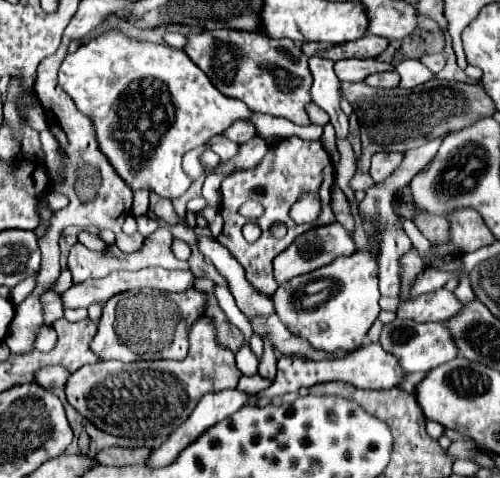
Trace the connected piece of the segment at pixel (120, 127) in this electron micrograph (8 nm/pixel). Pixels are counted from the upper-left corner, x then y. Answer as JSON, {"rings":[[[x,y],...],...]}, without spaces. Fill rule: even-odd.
{"rings":[[[119,28],[107,30],[93,40],[81,44],[81,48],[67,56],[59,68],[59,86],[71,96],[77,110],[91,118],[93,130],[97,136],[99,150],[107,156],[109,164],[115,172],[129,184],[131,190],[151,190],[163,198],[179,198],[189,186],[191,178],[187,178],[181,168],[181,158],[187,150],[193,150],[205,144],[211,136],[227,130],[237,120],[249,120],[257,134],[265,140],[283,138],[297,134],[305,140],[319,140],[323,126],[305,126],[299,128],[285,118],[251,112],[241,100],[223,96],[211,80],[197,68],[183,50],[171,48],[165,44],[153,44],[145,40],[135,40],[123,34]]]}

